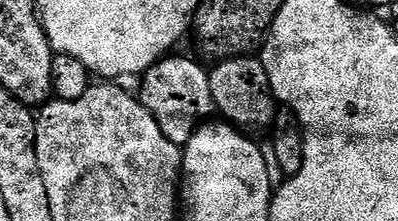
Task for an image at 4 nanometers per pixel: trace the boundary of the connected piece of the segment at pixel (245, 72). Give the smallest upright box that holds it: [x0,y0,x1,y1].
[209,55,279,135]

